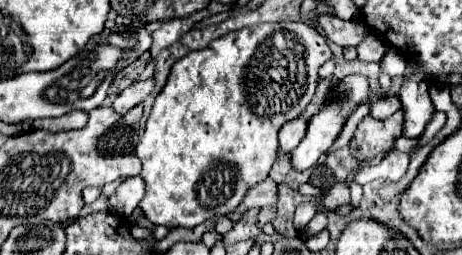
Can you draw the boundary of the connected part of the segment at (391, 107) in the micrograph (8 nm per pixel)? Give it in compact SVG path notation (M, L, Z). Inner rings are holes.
M391 95L389 99L387 97L381 97L377 103L373 103L371 115L375 119L387 119L389 115L393 115L399 109L401 109L401 103L399 103L399 97L397 95Z

